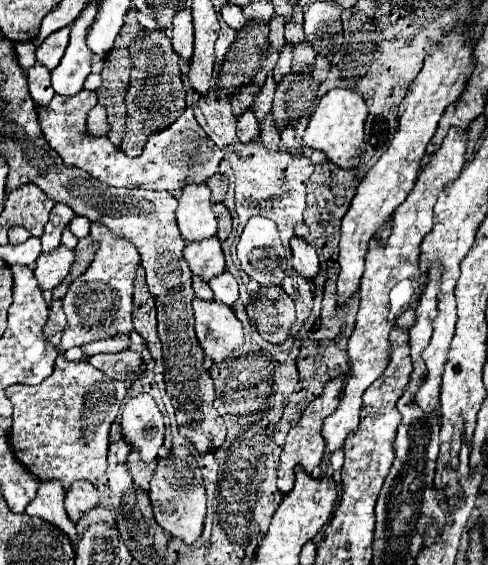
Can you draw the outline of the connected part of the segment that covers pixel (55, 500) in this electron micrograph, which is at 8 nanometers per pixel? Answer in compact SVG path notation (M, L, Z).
M57 480L39 484L37 496L35 500L31 500L25 514L47 520L49 524L55 524L61 532L65 532L71 542L77 540L75 524L69 520L65 512L65 488Z

